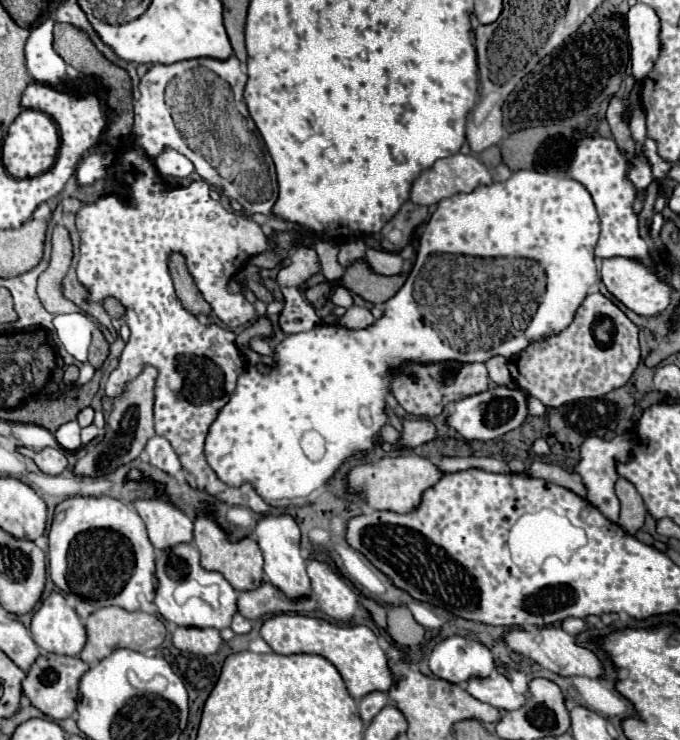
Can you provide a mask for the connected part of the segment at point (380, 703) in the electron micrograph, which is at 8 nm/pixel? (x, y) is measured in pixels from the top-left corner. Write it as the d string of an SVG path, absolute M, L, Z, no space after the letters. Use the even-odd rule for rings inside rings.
M371 691L365 697L361 697L359 713L361 713L363 723L369 723L385 705L387 705L387 693L383 693L383 691Z

